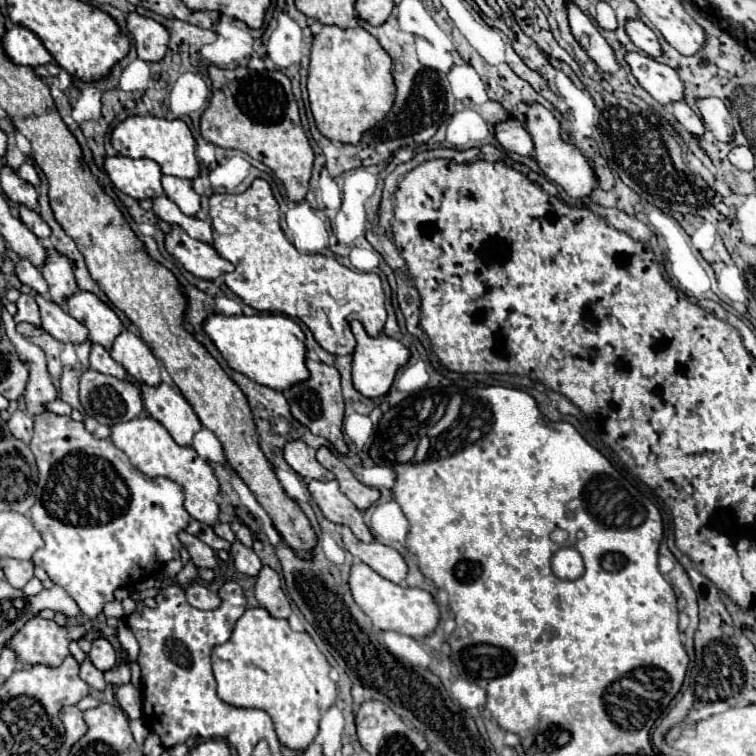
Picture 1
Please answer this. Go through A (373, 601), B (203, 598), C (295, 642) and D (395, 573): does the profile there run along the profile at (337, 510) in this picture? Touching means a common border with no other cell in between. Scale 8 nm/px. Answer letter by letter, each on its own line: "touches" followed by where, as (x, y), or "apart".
A: apart
B: apart
C: apart
D: touches (356, 536)

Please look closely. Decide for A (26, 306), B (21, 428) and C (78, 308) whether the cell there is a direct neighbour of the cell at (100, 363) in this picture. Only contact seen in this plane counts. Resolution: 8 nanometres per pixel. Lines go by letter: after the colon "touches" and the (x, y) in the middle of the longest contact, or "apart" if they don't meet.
A: apart
B: apart
C: touches (102, 345)

